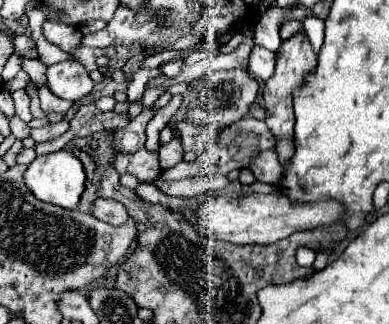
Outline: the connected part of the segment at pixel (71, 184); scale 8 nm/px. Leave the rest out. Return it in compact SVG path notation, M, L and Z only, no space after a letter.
M57 151L57 153L49 153L49 155L41 155L37 157L29 169L25 171L25 185L31 189L31 193L45 203L51 205L59 205L63 209L75 209L83 189L85 189L85 169L81 165L81 161L67 153L67 151Z

